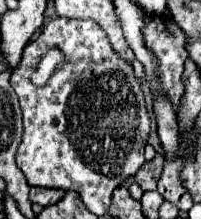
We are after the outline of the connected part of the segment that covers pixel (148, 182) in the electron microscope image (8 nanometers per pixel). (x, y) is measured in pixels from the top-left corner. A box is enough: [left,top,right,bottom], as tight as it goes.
[134,153,164,191]

